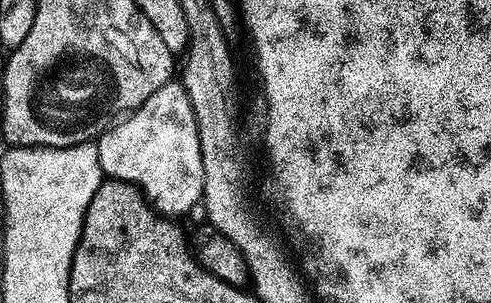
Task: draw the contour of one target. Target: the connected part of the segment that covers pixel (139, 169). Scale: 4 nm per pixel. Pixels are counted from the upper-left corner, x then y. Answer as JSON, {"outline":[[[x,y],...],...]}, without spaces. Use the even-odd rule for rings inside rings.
{"outline":[[[147,104],[131,113],[121,124],[100,138],[98,151],[101,166],[113,181],[127,182],[143,192],[155,213],[168,219],[180,217],[197,210],[205,194],[204,160],[199,138],[199,128],[194,110],[189,104],[182,106],[154,106]],[[132,126],[138,126],[134,138]]]}

